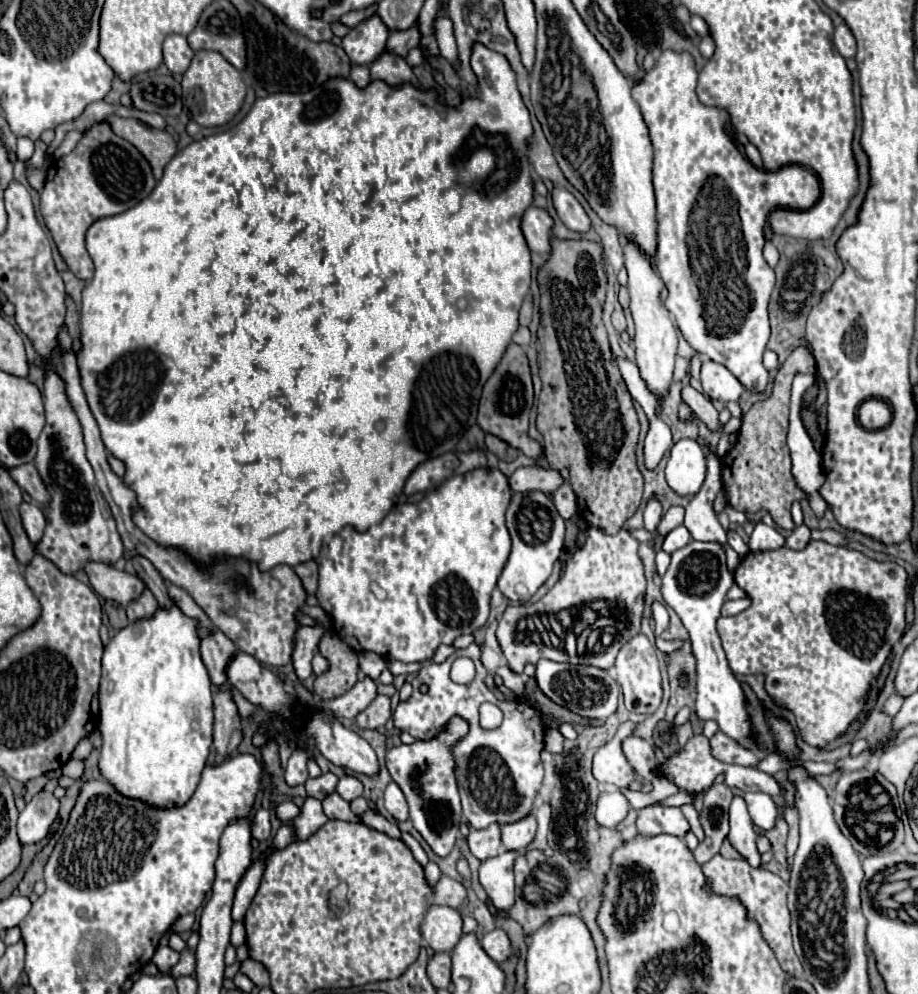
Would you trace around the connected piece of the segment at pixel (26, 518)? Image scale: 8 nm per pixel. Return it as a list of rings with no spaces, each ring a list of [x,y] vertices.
[[[21,503],[21,519],[23,519],[23,527],[31,539],[31,543],[37,543],[43,535],[43,529],[45,529],[45,515],[41,511],[41,507],[37,507],[35,503]]]

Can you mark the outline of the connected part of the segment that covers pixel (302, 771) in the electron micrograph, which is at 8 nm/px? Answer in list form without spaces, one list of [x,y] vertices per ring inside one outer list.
[[[297,747],[293,751],[293,755],[289,757],[289,763],[285,767],[285,781],[289,785],[299,785],[299,783],[305,783],[307,781],[307,759],[309,759],[309,753],[307,749],[303,747]]]

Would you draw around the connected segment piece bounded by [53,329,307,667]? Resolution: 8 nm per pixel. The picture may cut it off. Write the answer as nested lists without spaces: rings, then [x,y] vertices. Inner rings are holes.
[[[67,329],[61,333],[61,347],[63,355],[53,357],[55,371],[65,379],[69,401],[81,421],[85,445],[87,445],[87,459],[95,471],[95,479],[103,495],[107,497],[111,505],[111,513],[117,521],[117,529],[121,533],[123,545],[125,545],[125,557],[131,557],[135,553],[147,557],[155,569],[163,575],[163,579],[183,587],[195,603],[207,613],[207,617],[213,621],[213,625],[223,631],[239,651],[245,651],[253,655],[257,661],[261,661],[267,667],[283,667],[287,663],[293,663],[293,649],[295,649],[295,631],[301,627],[297,621],[297,615],[301,607],[305,605],[307,591],[289,565],[275,565],[269,571],[261,571],[255,561],[247,561],[243,557],[219,557],[209,565],[201,565],[193,555],[189,555],[181,547],[163,547],[157,545],[153,539],[149,539],[135,523],[133,513],[137,511],[137,499],[135,493],[111,471],[107,463],[107,449],[101,441],[97,421],[93,419],[93,413],[87,405],[81,381],[79,381],[79,369],[77,359],[71,353],[71,339],[67,335]]]

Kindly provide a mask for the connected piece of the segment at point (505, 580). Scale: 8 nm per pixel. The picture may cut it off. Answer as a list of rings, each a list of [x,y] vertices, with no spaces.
[[[541,491],[513,493],[507,509],[507,529],[513,539],[511,555],[499,575],[497,589],[513,603],[529,601],[549,579],[553,563],[559,559],[565,541],[565,521],[557,513],[549,495]]]

